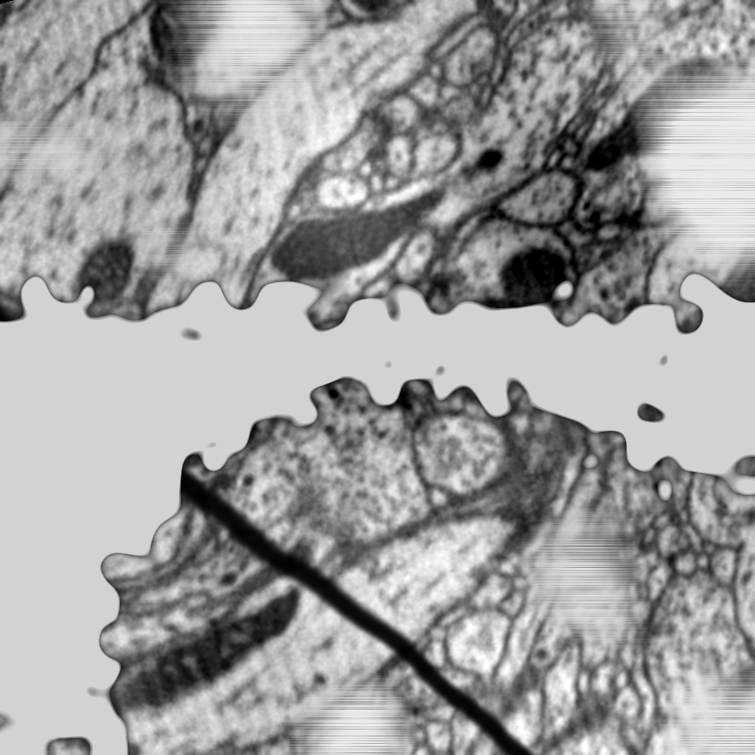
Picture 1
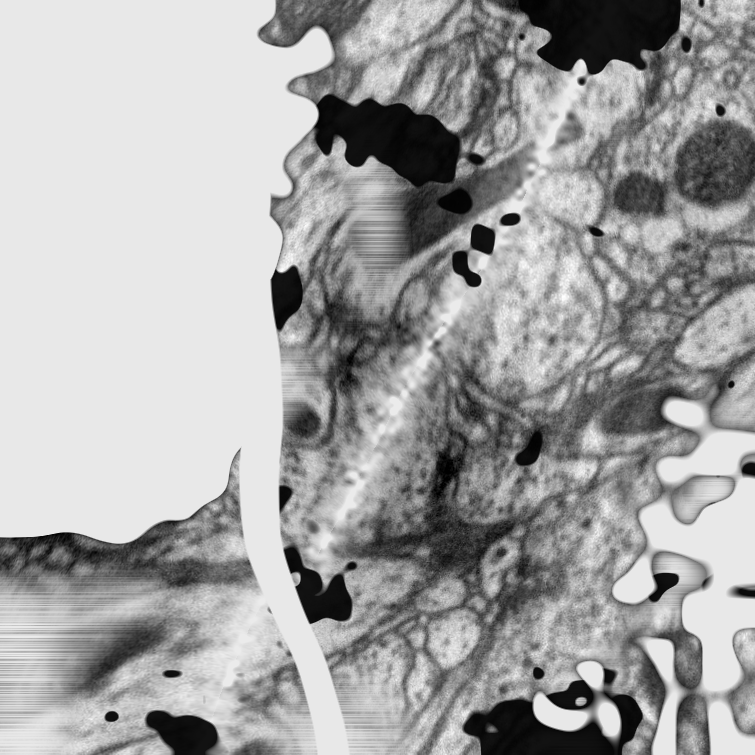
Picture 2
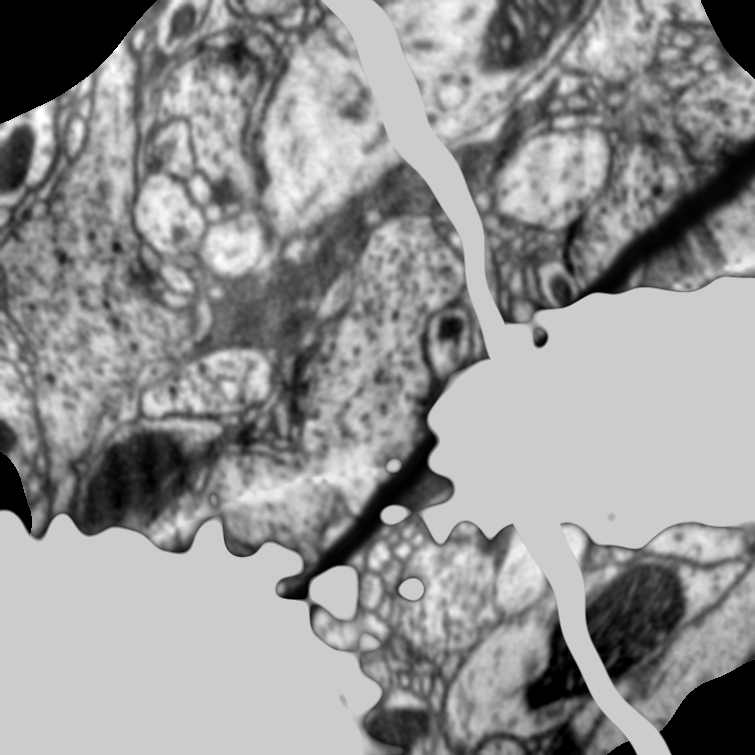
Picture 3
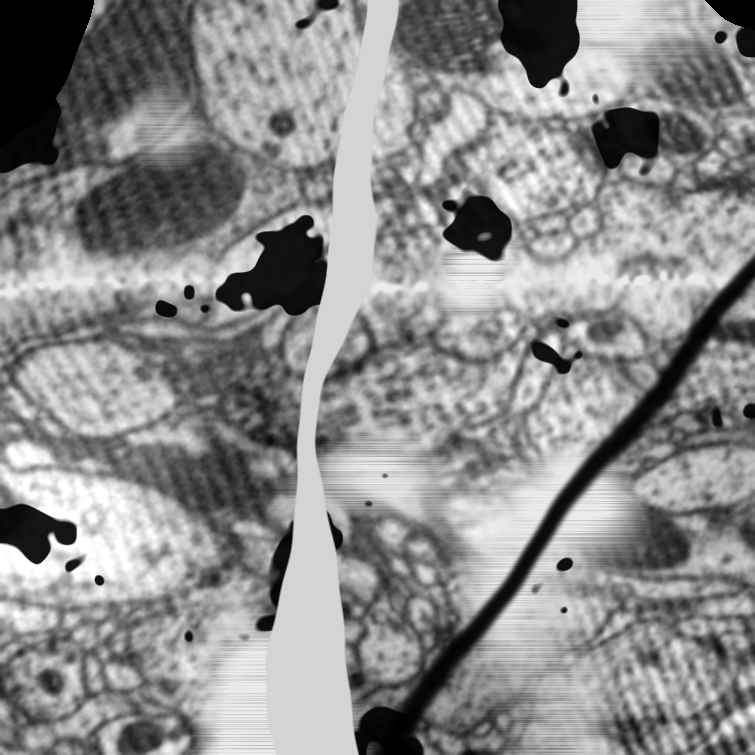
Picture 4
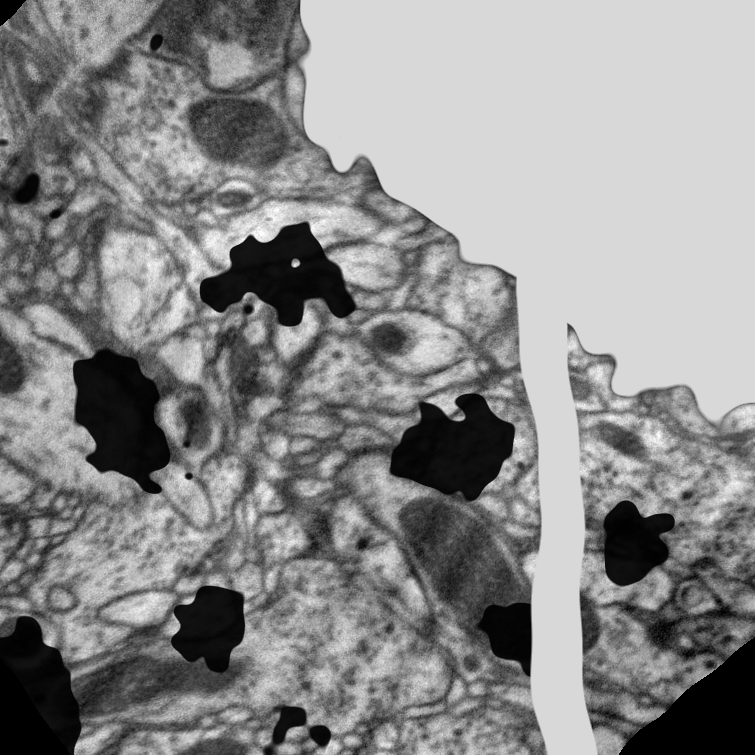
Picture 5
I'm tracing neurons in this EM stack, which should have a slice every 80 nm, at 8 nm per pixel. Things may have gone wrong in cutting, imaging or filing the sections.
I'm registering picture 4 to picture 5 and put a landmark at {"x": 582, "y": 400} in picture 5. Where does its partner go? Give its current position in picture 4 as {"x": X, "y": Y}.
{"x": 629, "y": 342}

